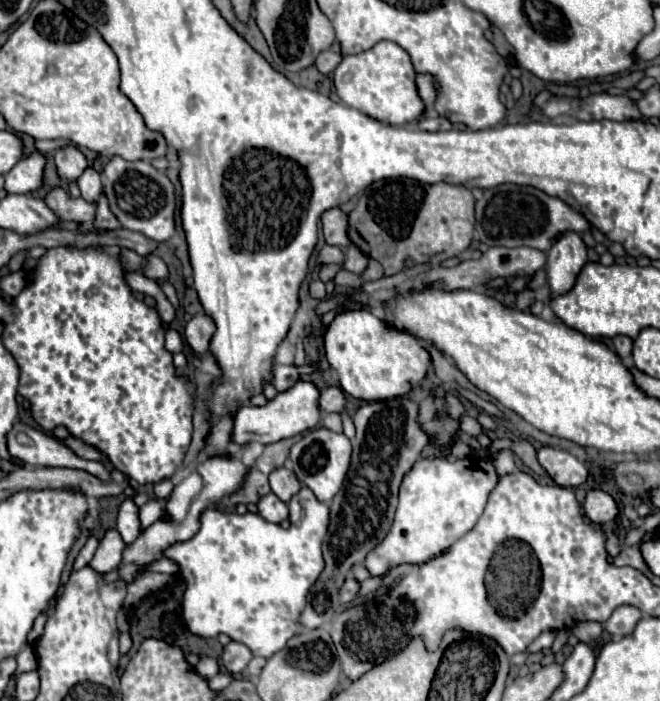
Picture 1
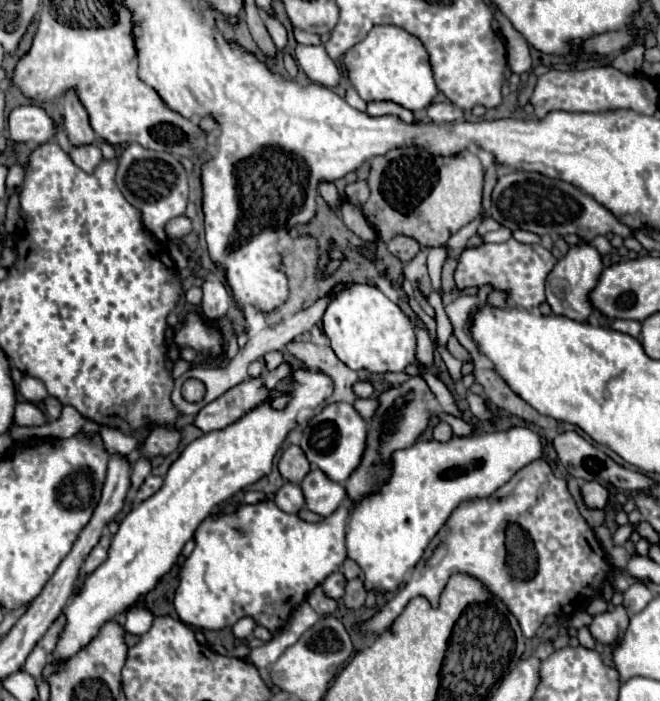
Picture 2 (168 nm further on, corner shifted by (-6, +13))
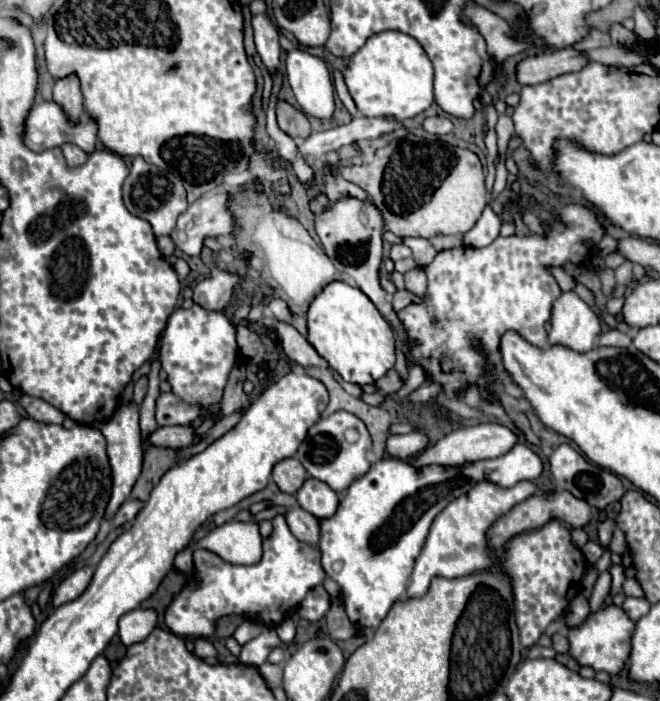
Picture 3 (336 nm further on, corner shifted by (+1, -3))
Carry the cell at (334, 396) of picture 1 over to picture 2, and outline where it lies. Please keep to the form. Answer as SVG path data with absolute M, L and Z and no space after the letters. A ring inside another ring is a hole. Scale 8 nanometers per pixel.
M308 368L292 370L290 384L286 388L290 400L282 410L272 408L270 402L262 402L234 424L202 434L190 442L168 468L162 488L142 504L134 506L122 520L112 538L106 562L86 576L80 590L72 594L70 604L64 608L66 624L58 634L58 642L52 652L54 662L68 662L76 652L92 642L106 622L134 606L140 596L148 594L156 582L170 572L184 544L194 536L200 522L210 516L214 508L228 502L242 488L270 474L278 448L296 428L296 412L304 406L322 404L332 390L332 380L324 372L312 372Z

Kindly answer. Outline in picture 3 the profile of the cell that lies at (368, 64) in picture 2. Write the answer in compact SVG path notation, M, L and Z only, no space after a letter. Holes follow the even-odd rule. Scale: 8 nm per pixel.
M403 32L373 34L365 46L347 60L345 84L359 112L367 118L415 118L433 104L433 66L421 44Z

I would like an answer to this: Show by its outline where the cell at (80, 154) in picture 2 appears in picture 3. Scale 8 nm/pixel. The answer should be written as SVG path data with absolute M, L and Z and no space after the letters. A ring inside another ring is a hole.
M63 144L61 150L63 150L63 156L65 156L65 160L67 160L67 164L69 164L71 168L85 164L87 158L89 158L89 156L87 156L79 146L75 146L75 144Z

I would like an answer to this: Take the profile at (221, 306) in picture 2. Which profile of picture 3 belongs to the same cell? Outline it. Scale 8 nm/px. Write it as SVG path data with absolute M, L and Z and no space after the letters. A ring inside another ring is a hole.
M217 272L193 288L193 302L207 310L223 310L231 300L235 282L235 274Z

